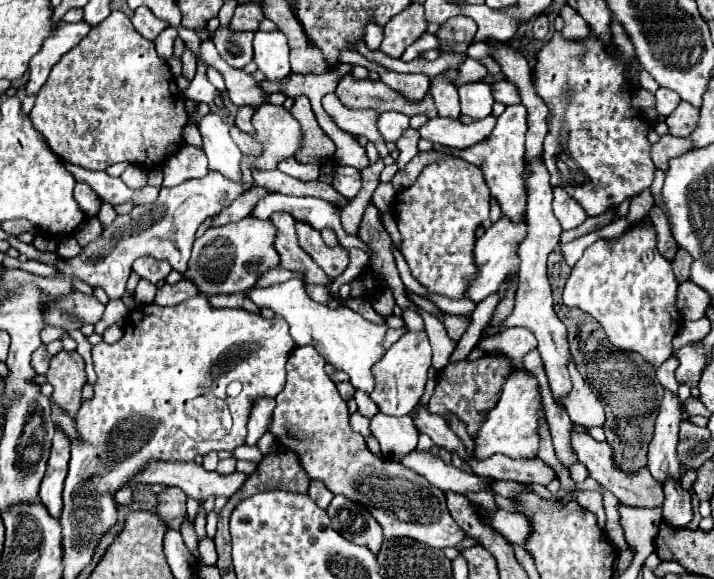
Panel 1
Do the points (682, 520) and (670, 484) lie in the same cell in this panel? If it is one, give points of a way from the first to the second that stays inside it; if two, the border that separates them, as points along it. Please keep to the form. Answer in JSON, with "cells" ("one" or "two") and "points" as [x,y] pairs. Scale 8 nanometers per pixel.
{"cells":"one","points":[[677,502]]}

